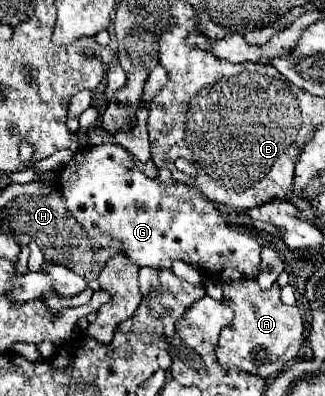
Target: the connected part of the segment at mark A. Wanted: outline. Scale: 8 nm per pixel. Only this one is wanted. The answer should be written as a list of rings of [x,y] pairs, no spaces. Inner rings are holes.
[[[255,280],[223,282],[223,302],[229,302],[235,318],[221,330],[217,358],[223,366],[237,366],[261,378],[277,376],[299,352],[303,344],[303,320],[297,306],[287,306],[279,298],[279,284],[261,290]]]

